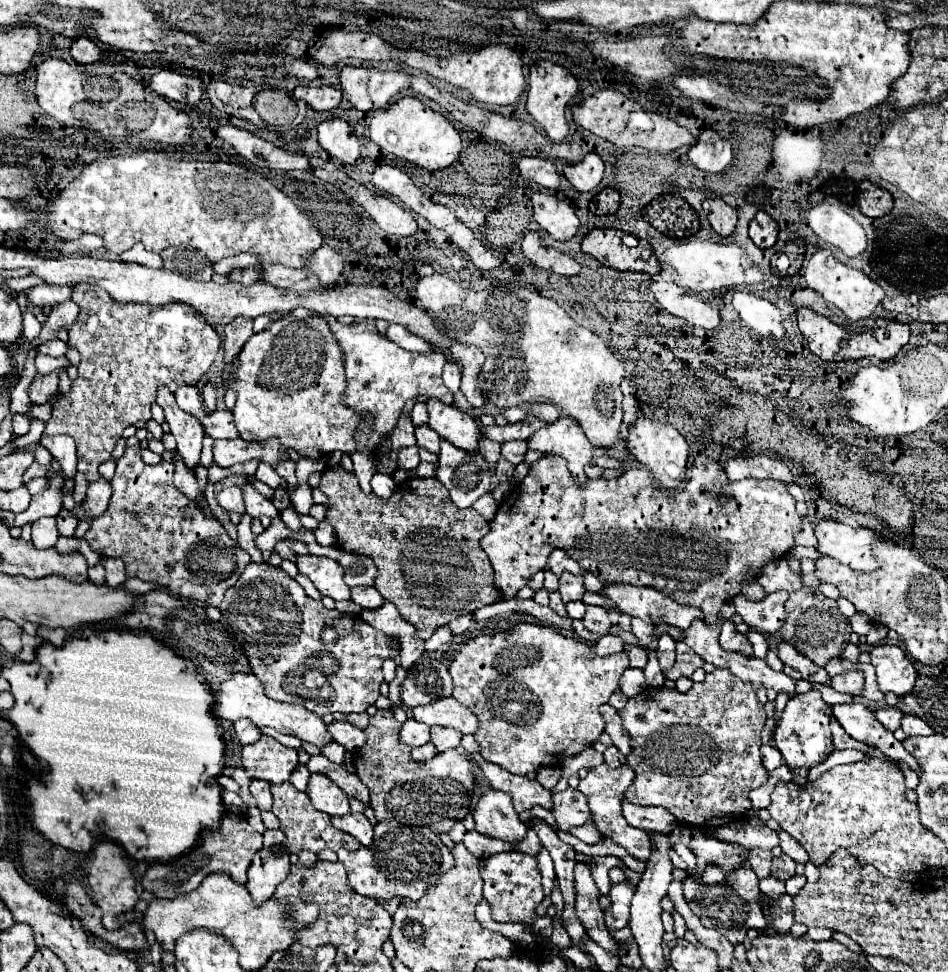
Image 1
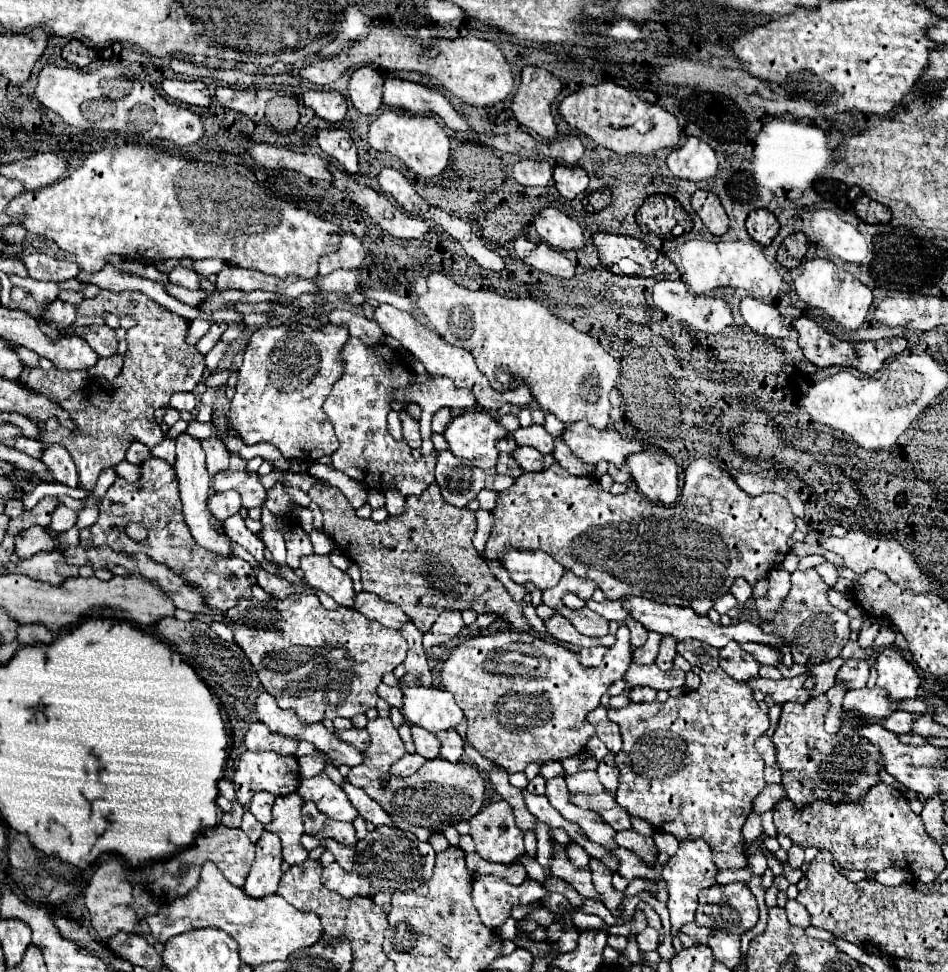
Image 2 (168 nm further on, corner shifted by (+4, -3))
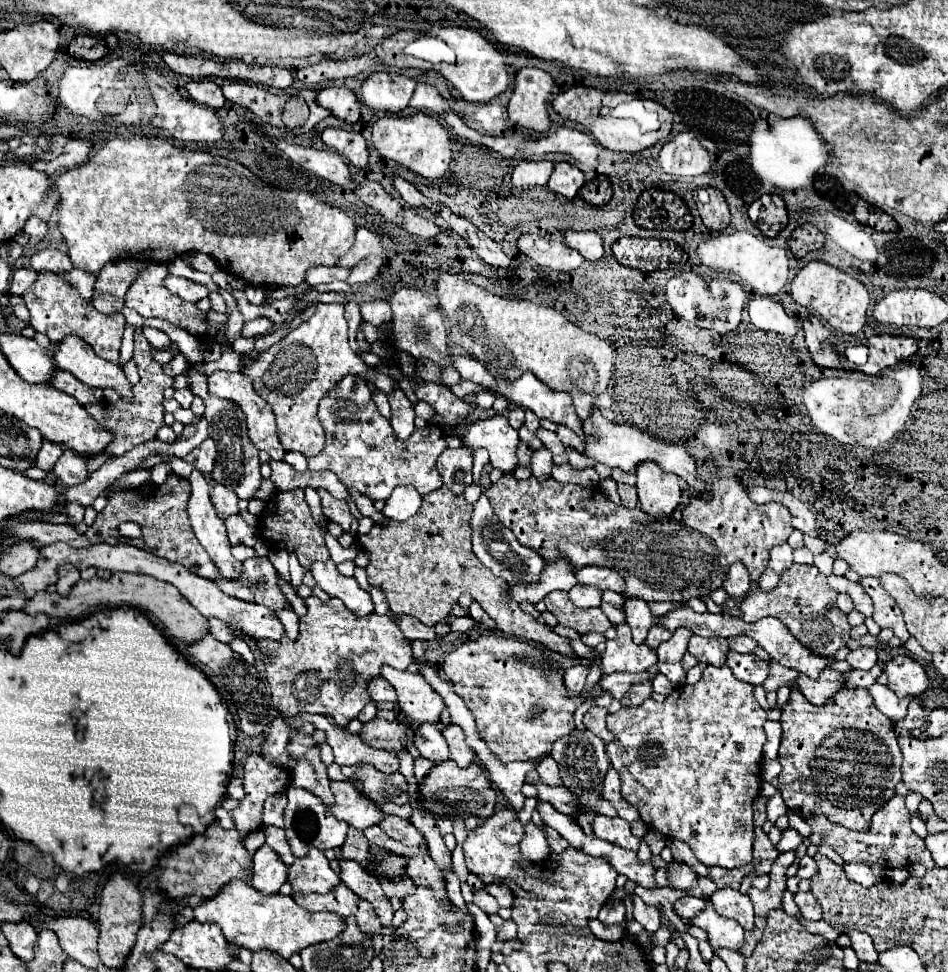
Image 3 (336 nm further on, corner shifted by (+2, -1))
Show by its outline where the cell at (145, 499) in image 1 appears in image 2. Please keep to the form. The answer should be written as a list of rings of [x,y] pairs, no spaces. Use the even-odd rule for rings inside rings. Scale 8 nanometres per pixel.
[[[150,458],[140,464],[142,476],[136,482],[126,482],[118,478],[106,492],[100,504],[100,516],[92,528],[80,530],[82,546],[102,546],[108,544],[112,550],[144,552],[152,560],[166,564],[170,570],[176,570],[182,578],[188,578],[192,586],[202,590],[204,598],[208,598],[208,606],[216,606],[216,610],[230,610],[242,598],[252,594],[252,584],[256,584],[254,568],[242,558],[216,558],[208,554],[196,540],[188,534],[188,526],[184,526],[184,518],[180,514],[180,494],[178,494],[178,478],[174,468],[158,458]],[[128,522],[140,522],[148,528],[148,538],[144,542],[134,542],[124,534],[124,526]]]

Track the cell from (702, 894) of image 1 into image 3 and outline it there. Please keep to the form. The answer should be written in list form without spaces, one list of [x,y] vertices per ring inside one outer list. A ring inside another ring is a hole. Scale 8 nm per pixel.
[[[722,888],[710,896],[710,902],[720,916],[740,922],[744,930],[754,928],[754,904],[748,894],[742,894],[732,888]]]

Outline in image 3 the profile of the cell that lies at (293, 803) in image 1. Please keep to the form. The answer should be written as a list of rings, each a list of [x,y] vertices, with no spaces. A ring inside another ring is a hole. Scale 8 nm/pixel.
[[[336,848],[336,858],[340,862],[340,878],[342,882],[358,896],[362,896],[364,900],[372,902],[372,906],[376,908],[376,914],[380,916],[380,922],[382,926],[392,926],[392,916],[394,916],[394,910],[390,906],[390,900],[384,896],[378,880],[364,872],[362,866],[358,866],[358,862],[354,860],[346,860],[342,858],[342,848]]]

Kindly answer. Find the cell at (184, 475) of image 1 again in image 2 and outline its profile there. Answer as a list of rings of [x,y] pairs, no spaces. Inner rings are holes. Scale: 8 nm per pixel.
[[[164,436],[164,440],[152,448],[152,456],[160,458],[160,460],[166,460],[168,464],[172,464],[174,462],[174,446],[176,446],[174,438],[166,438]]]

